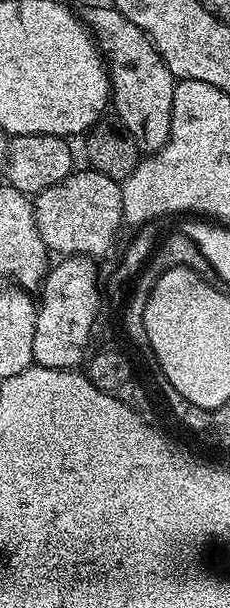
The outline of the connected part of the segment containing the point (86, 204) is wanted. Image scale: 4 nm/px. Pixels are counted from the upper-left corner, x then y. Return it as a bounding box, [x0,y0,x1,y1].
[33,169,123,256]

